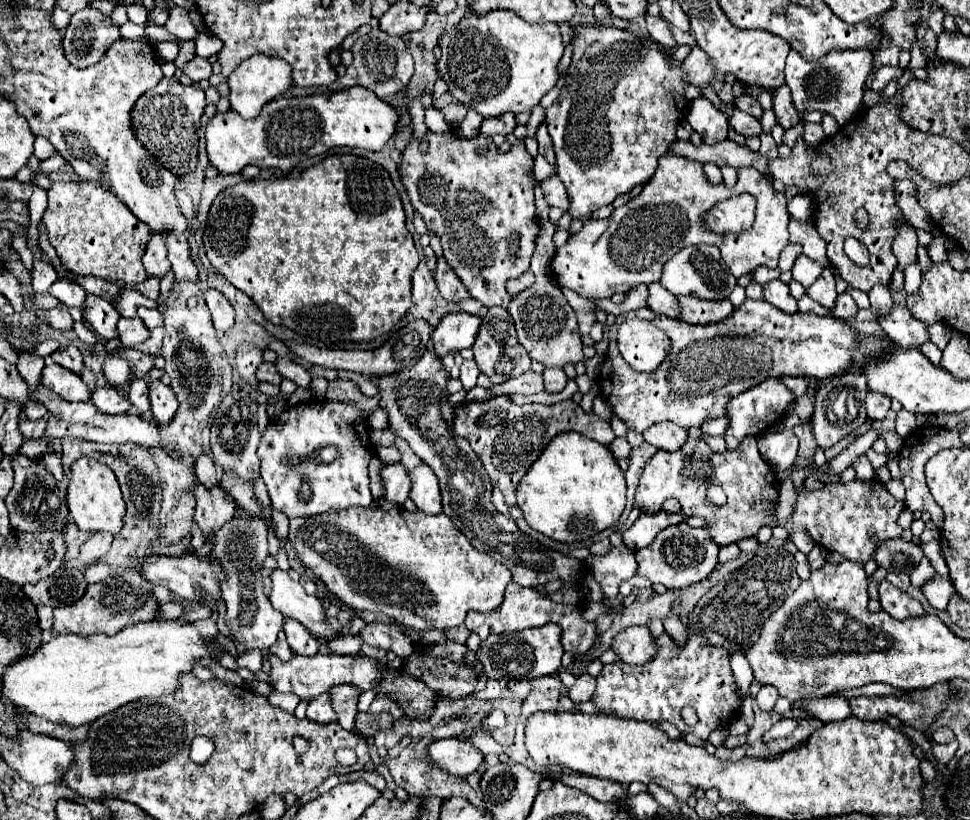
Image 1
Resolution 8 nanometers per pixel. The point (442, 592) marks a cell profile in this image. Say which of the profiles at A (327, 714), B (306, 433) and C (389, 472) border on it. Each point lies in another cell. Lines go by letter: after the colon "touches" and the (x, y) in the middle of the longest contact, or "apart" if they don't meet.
A: apart
B: touches (333, 511)
C: touches (391, 501)

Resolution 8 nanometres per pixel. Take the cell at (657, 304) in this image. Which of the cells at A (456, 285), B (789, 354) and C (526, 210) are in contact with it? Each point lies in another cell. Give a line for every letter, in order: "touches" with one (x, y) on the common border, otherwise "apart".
A: apart
B: touches (661, 314)
C: apart

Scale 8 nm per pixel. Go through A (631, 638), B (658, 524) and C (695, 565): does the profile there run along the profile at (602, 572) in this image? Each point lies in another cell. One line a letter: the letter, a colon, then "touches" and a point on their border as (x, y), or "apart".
A: apart
B: touches (625, 543)
C: touches (636, 562)

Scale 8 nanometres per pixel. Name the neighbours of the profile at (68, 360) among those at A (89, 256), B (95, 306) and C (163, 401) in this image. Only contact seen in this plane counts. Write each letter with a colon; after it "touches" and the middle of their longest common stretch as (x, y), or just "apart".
A: apart
B: apart
C: apart

